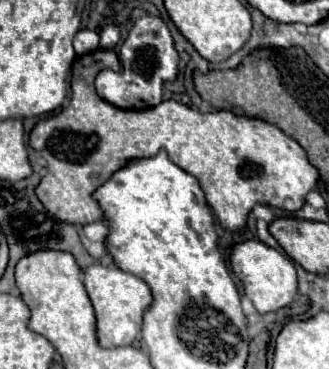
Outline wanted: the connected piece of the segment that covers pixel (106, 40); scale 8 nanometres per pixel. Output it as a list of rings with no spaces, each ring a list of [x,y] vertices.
[[[110,24],[110,26],[106,26],[106,28],[102,30],[102,34],[100,34],[99,47],[102,48],[102,50],[114,48],[114,46],[118,44],[118,40],[120,40],[120,28],[118,28],[116,24]]]

